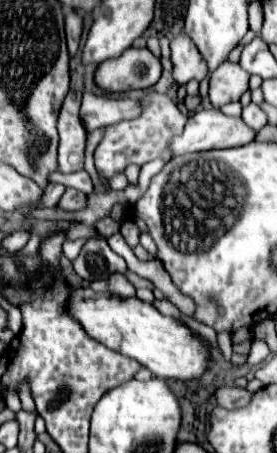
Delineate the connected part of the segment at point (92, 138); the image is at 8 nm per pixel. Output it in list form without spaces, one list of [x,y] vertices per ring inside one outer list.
[[[95,130],[95,132],[87,134],[87,146],[85,146],[85,170],[87,170],[87,174],[91,176],[91,180],[99,178],[99,174],[97,174],[97,170],[95,170],[95,166],[93,166],[93,150],[95,150],[95,146],[99,144],[101,136],[103,136],[103,130]]]

